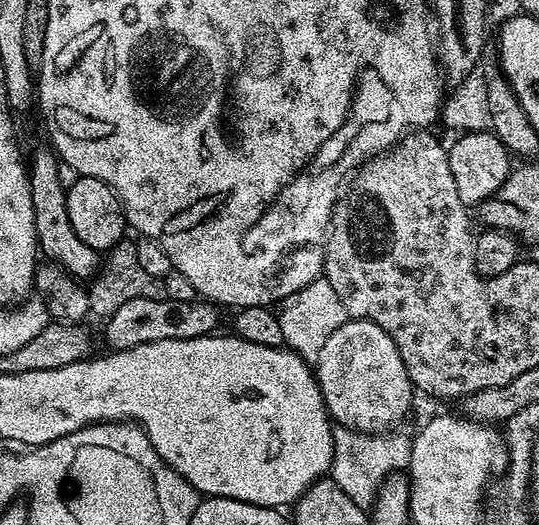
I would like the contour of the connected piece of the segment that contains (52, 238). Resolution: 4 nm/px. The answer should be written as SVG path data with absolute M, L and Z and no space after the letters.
M44 147L35 149L33 157L28 157L27 160L37 246L40 255L46 261L69 272L77 281L85 282L96 277L103 260L95 249L79 242L79 234L75 234L75 230L71 230L71 218L67 218L67 198L65 197L67 190L59 180L59 157L52 147Z

